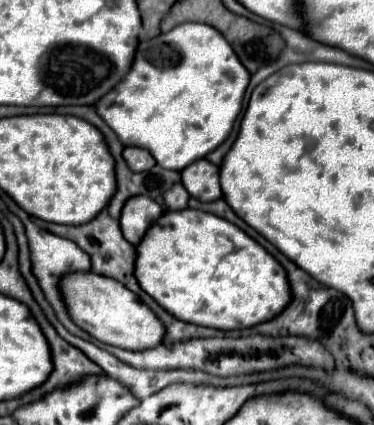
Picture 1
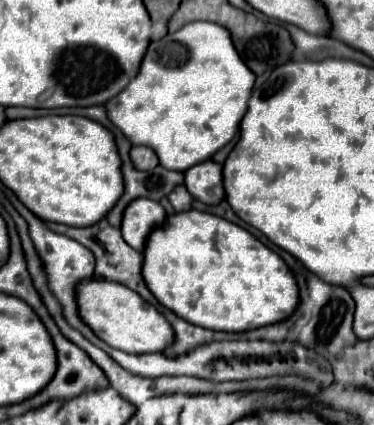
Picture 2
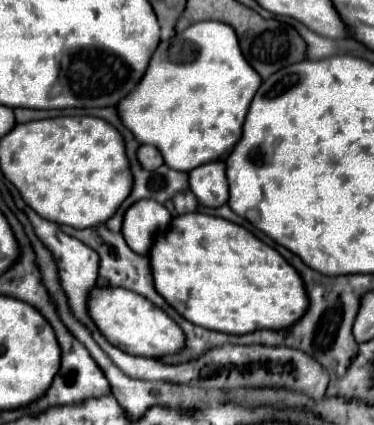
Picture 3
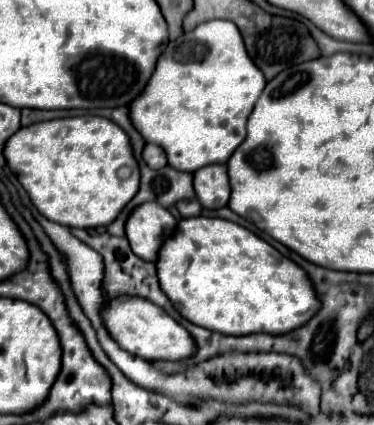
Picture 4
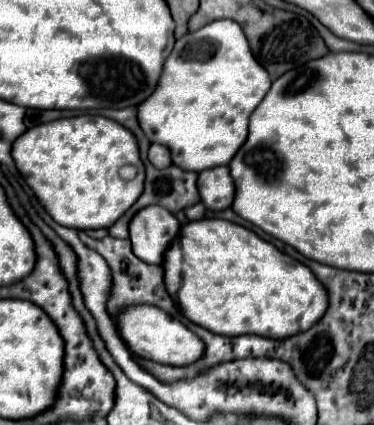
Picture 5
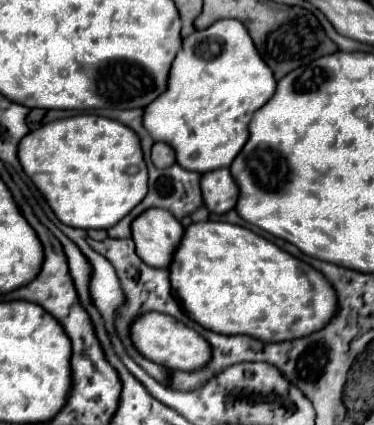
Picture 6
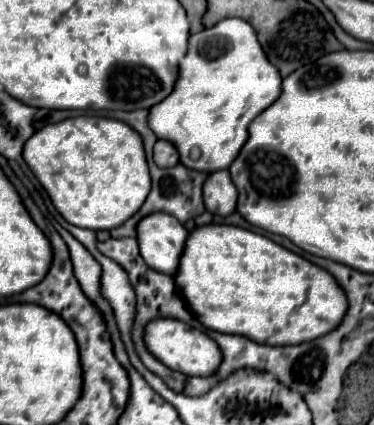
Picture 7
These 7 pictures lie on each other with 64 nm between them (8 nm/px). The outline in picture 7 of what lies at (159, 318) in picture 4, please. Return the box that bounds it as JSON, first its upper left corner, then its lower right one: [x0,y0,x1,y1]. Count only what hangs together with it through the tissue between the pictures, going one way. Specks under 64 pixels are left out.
[144,320,222,376]

